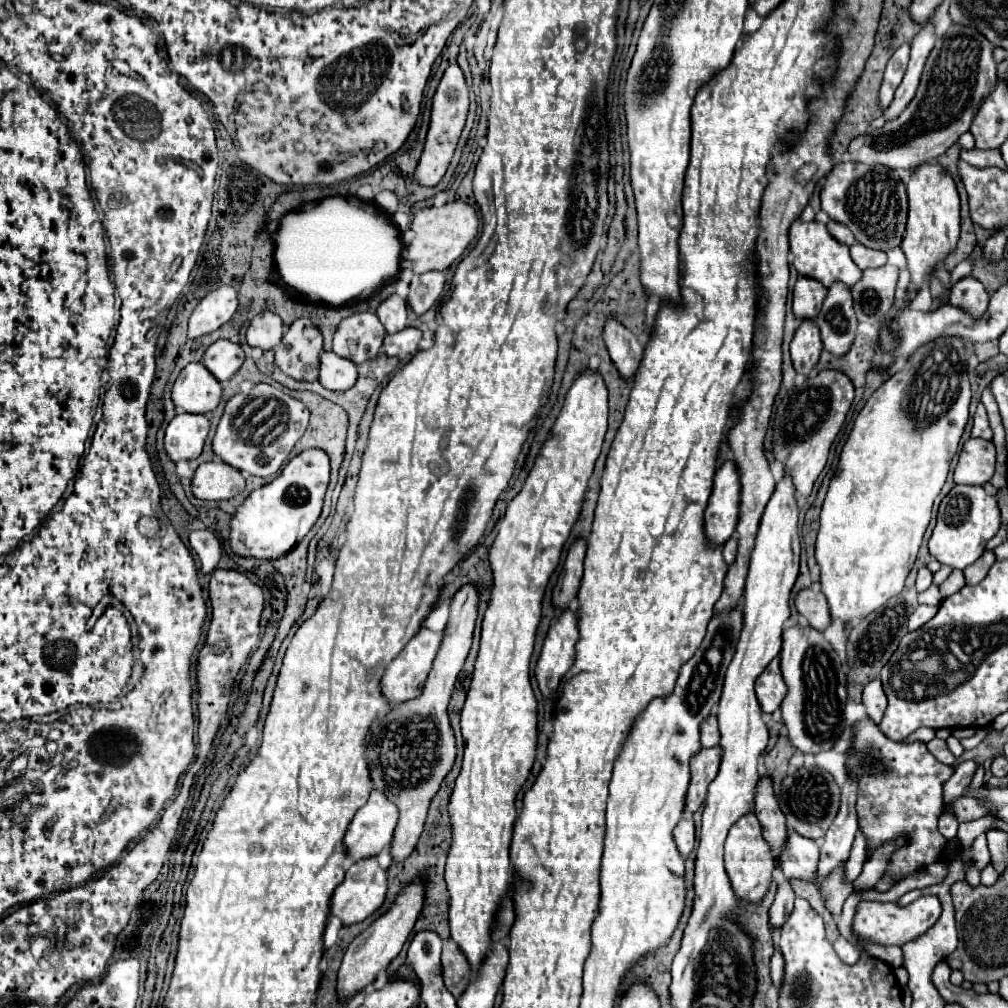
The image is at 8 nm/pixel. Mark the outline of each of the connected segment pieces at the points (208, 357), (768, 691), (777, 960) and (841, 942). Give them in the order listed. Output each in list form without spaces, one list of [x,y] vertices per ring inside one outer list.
[[[219,339],[213,345],[209,345],[203,355],[203,365],[219,381],[225,381],[231,375],[235,375],[243,365],[243,361],[245,361],[245,353],[239,347],[239,343],[227,339]]]
[[[775,657],[769,663],[769,673],[763,673],[757,683],[755,683],[755,693],[759,699],[759,705],[765,713],[773,713],[783,697],[787,695],[787,685],[781,677],[781,669],[779,669],[779,657]]]
[[[777,949],[775,955],[773,955],[773,959],[771,959],[771,979],[773,979],[775,987],[779,987],[781,975],[783,975],[783,957],[781,957],[779,949]]]
[[[839,935],[837,939],[835,939],[835,943],[833,943],[833,947],[835,947],[835,951],[837,951],[837,955],[841,957],[841,961],[843,963],[857,963],[859,961],[859,951],[843,937],[843,935]]]

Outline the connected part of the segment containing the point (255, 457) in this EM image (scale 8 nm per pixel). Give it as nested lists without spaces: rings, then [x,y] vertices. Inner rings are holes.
[[[259,383],[249,393],[237,393],[227,401],[213,437],[213,453],[241,473],[273,477],[289,457],[297,439],[305,433],[307,423],[309,411],[299,399],[267,383]]]

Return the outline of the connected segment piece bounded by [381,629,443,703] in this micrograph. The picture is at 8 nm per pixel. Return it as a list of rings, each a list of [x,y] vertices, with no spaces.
[[[423,629],[385,667],[383,677],[381,677],[381,693],[389,699],[389,703],[403,703],[403,701],[409,701],[409,699],[415,699],[415,697],[421,695],[423,683],[425,683],[425,679],[427,679],[427,675],[431,671],[431,665],[433,665],[433,659],[437,655],[437,649],[441,645],[441,639],[443,639],[443,631],[441,633],[435,633],[435,631]]]

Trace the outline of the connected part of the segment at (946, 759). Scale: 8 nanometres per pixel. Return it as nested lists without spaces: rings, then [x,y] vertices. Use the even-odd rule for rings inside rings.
[[[933,739],[933,741],[929,741],[929,743],[927,743],[927,749],[929,749],[931,755],[933,755],[937,761],[941,761],[941,763],[945,763],[945,765],[953,765],[953,763],[955,763],[953,753],[947,749],[947,743],[945,743],[943,739]]]

